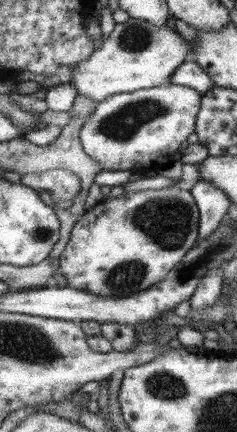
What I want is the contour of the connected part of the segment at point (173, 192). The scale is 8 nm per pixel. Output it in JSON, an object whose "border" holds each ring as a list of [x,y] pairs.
{"border":[[[169,186],[168,188],[162,188],[159,190],[147,189],[135,192],[126,192],[119,197],[106,197],[95,206],[87,210],[75,223],[73,232],[71,233],[71,239],[68,245],[65,247],[65,251],[61,253],[59,257],[59,272],[63,274],[63,277],[67,279],[67,287],[76,288],[78,291],[87,291],[100,297],[128,297],[129,295],[135,295],[141,291],[148,290],[149,287],[156,286],[165,276],[169,275],[184,259],[184,256],[188,254],[192,247],[196,245],[199,239],[199,222],[200,212],[197,207],[196,200],[193,194],[189,190],[181,189],[179,187]]]}

